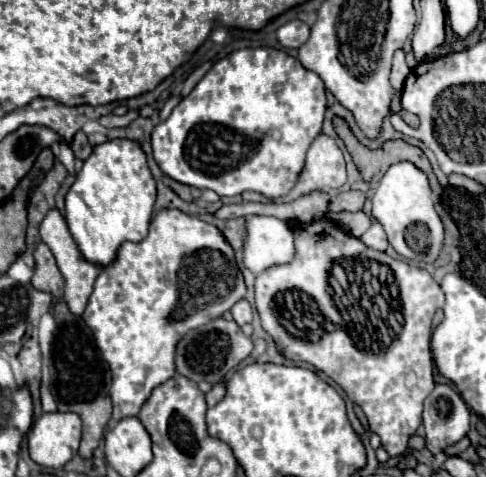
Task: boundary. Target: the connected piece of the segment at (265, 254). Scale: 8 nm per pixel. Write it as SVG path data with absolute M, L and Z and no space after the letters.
M246 216L244 264L260 274L268 266L290 262L294 254L292 230L286 222L268 216Z

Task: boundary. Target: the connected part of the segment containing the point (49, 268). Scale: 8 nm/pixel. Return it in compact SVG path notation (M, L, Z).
M44 242L36 244L34 260L36 260L36 266L34 266L34 274L32 274L32 286L40 292L50 292L54 298L62 298L64 278L60 278L56 260Z

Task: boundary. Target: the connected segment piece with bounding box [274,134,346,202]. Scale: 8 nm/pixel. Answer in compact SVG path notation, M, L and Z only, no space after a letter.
M318 134L308 148L306 164L304 170L300 172L298 182L284 198L274 202L290 202L312 190L326 192L332 188L340 188L344 182L346 182L346 162L342 150L338 148L334 138Z

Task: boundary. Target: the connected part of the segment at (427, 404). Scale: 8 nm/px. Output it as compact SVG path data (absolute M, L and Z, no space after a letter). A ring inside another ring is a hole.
M436 384L424 400L424 428L426 448L434 454L446 450L468 434L470 410L452 386Z

